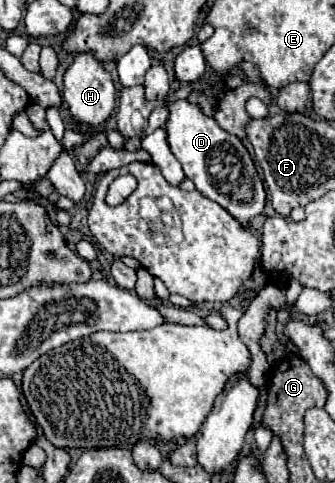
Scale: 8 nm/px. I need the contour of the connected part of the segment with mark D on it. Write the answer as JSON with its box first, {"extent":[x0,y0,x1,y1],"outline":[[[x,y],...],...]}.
{"extent":[163,98,265,224],"outline":[[[187,98],[175,100],[167,104],[167,108],[169,116],[163,128],[167,132],[169,148],[181,162],[185,176],[195,182],[195,188],[203,196],[221,204],[241,224],[249,224],[249,220],[259,216],[265,208],[265,190],[243,142],[219,128],[219,124],[207,116],[199,104],[189,102]]]}

